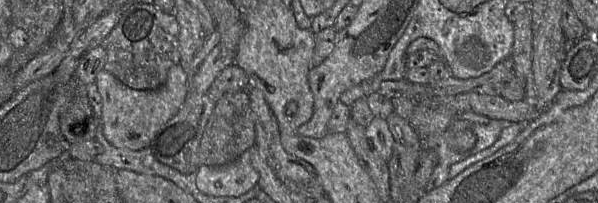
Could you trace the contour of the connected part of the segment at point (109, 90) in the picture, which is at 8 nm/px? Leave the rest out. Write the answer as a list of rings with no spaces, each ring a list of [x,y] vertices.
[[[181,65],[172,66],[166,82],[155,90],[134,90],[101,70],[96,84],[102,98],[103,135],[116,148],[139,151],[149,148],[160,128],[181,109],[189,92],[189,77]]]

